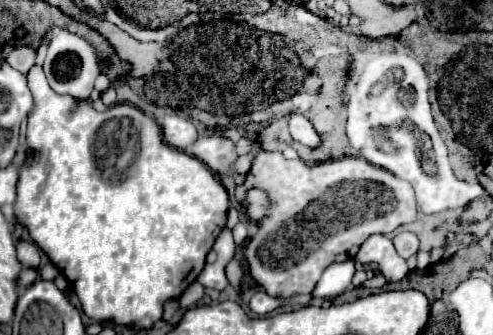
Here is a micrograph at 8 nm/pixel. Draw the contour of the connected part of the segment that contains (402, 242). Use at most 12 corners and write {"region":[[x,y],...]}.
{"region":[[396,234],[392,242],[406,260],[418,254],[416,234]]}

